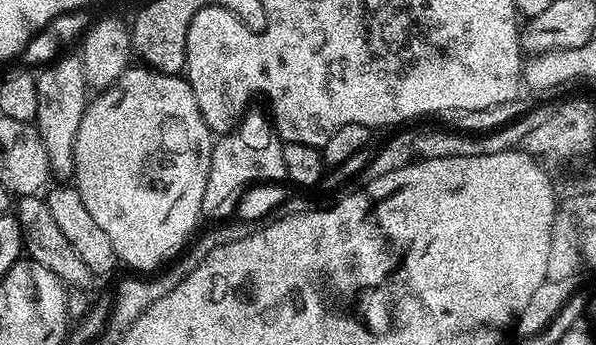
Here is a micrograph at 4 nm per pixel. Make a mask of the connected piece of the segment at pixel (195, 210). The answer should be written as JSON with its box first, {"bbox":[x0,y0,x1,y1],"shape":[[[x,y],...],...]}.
{"bbox":[72,64,215,272],"shape":[[[137,64],[125,70],[123,76],[119,76],[119,80],[115,80],[115,84],[111,84],[106,90],[100,91],[96,97],[94,102],[92,99],[86,105],[83,120],[79,120],[79,132],[75,132],[72,181],[77,187],[87,212],[91,212],[95,224],[99,224],[99,228],[103,228],[103,233],[111,240],[111,248],[115,248],[118,263],[125,265],[126,262],[133,269],[130,271],[133,272],[153,270],[156,266],[163,265],[164,262],[170,261],[169,263],[172,263],[186,249],[191,235],[198,229],[197,222],[202,221],[203,192],[207,189],[207,176],[211,172],[211,156],[213,155],[215,135],[199,112],[199,104],[195,100],[195,92],[189,81],[175,74],[161,74],[158,70],[151,70],[144,64]]]}

